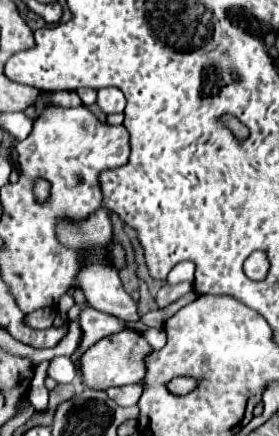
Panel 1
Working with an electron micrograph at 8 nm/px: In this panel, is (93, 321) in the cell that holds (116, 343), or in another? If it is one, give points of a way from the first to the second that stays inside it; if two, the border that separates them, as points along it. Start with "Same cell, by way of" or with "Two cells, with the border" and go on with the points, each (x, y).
Two cells, with the border (79, 366), (82, 355), (93, 344), (111, 334), (126, 329)

